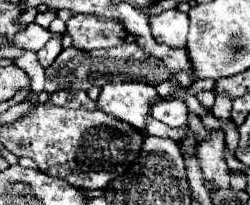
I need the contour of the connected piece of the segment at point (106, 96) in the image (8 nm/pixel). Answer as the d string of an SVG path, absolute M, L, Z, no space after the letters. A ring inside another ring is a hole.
M108 82L102 86L98 108L122 122L134 126L140 134L146 134L146 116L150 104L158 98L154 86L144 82Z

